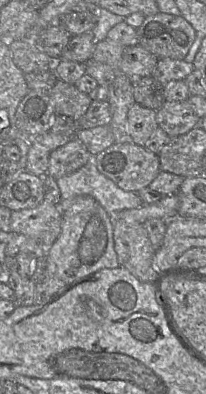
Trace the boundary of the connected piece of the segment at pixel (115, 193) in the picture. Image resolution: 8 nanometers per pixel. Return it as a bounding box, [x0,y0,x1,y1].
[56,157,143,215]

